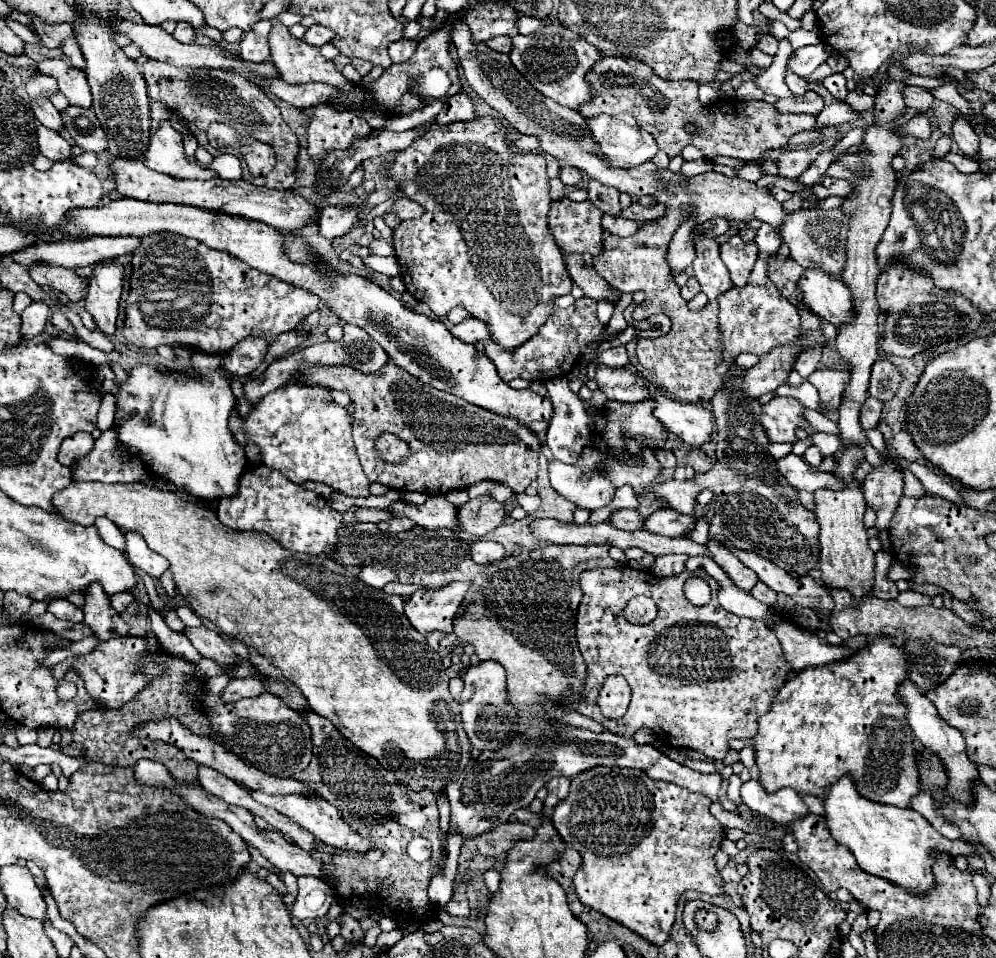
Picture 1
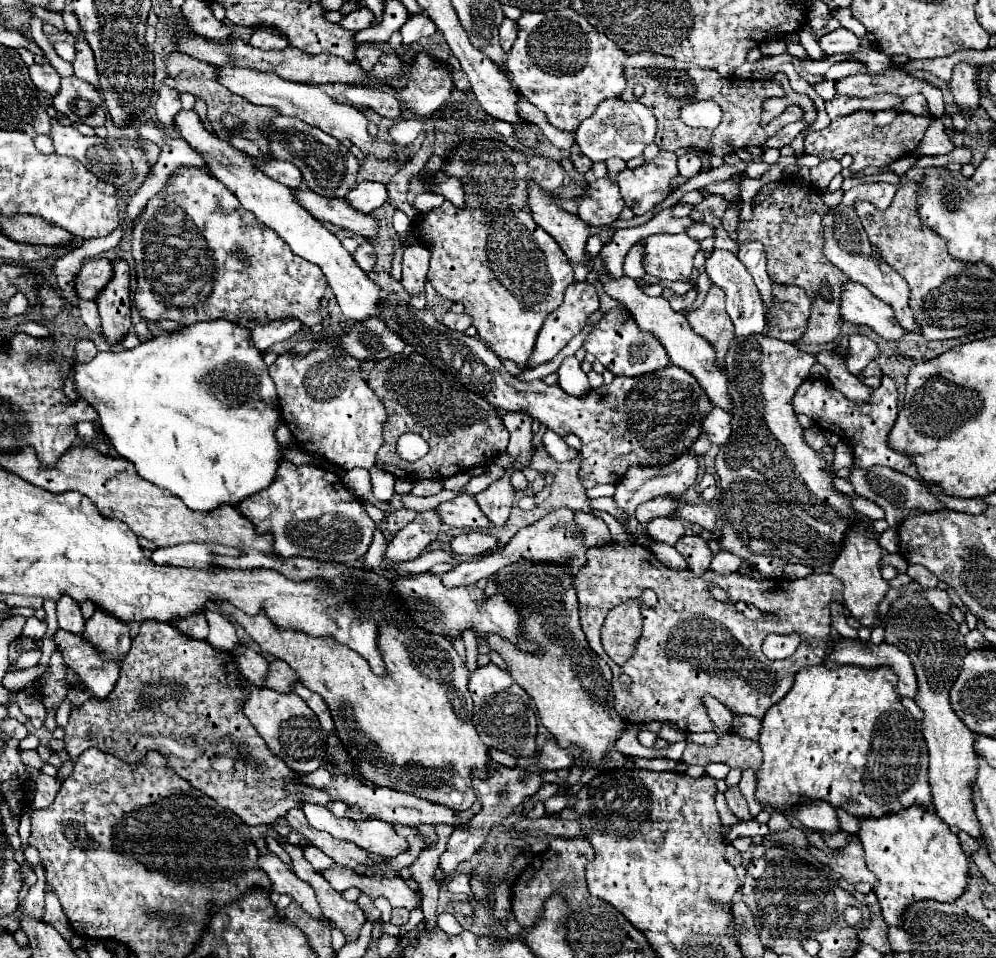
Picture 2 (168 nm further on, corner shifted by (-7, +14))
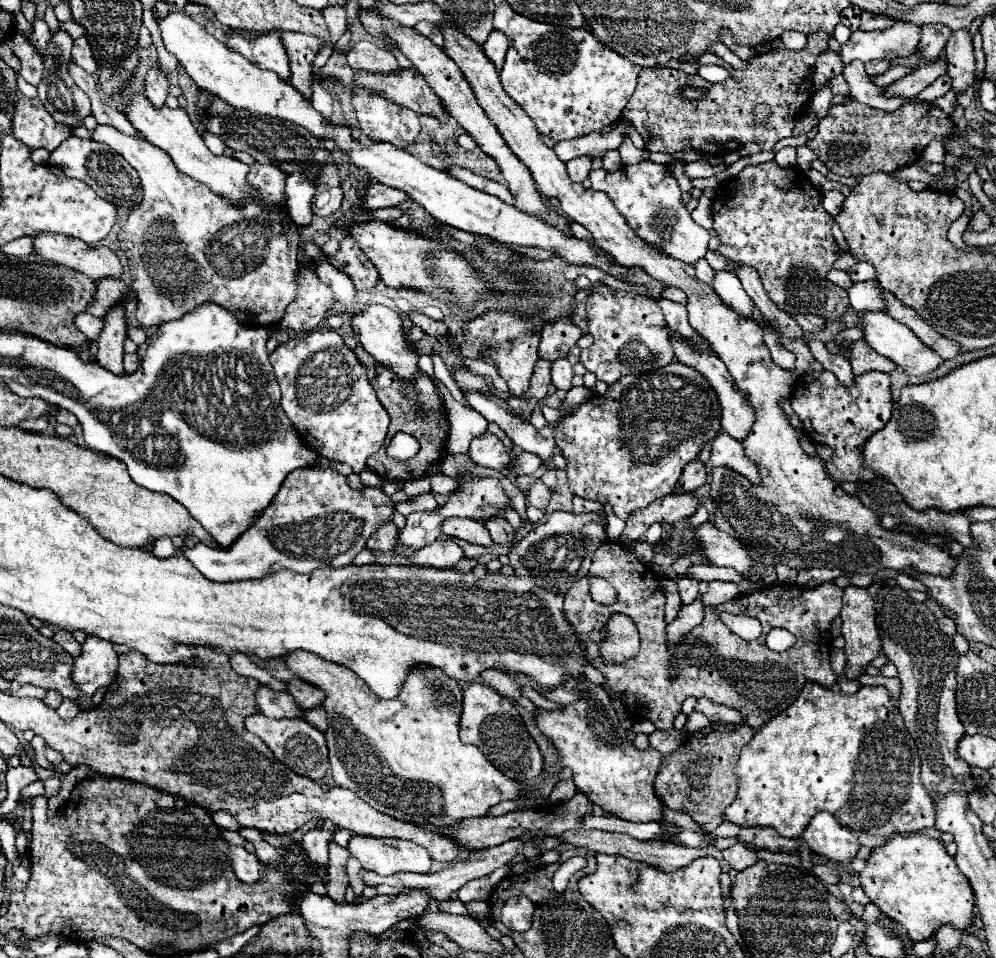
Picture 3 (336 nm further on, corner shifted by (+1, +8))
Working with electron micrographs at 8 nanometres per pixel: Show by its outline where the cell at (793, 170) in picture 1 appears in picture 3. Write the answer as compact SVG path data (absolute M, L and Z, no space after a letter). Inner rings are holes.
M851 98L829 108L827 118L819 122L817 136L807 142L807 146L833 174L859 178L873 172L893 172L909 166L921 158L921 152L929 142L945 140L955 134L957 128L953 120L931 102L907 102L895 112L883 112Z

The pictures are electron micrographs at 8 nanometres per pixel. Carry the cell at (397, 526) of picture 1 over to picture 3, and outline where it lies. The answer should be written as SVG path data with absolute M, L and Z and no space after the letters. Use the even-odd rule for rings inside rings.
M393 522L383 524L369 540L367 540L367 548L373 552L389 552L397 542L397 528Z

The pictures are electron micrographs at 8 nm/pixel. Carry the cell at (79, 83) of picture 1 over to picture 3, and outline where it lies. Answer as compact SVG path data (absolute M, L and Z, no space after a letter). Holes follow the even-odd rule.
M81 36L73 42L73 62L77 66L81 66L83 70L87 70L89 74L95 74L95 70L97 70L97 60L95 60L89 40L85 36Z

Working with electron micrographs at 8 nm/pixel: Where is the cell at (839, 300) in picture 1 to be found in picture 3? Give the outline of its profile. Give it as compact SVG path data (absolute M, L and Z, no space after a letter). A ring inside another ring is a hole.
M865 312L865 314L859 314L859 316L861 316L861 324L863 324L865 338L867 338L869 346L877 354L891 358L907 374L911 374L911 376L927 376L927 374L931 374L933 370L937 370L943 364L943 358L939 358L937 352L933 352L929 346L925 346L907 326L903 326L897 320L893 320L891 316L883 314L883 312Z

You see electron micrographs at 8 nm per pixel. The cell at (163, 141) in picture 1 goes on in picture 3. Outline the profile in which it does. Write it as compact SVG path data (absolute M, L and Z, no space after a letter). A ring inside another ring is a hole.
M159 66L149 68L147 78L145 78L145 94L153 106L159 108L165 104L165 98L169 94L169 80L167 80L167 74Z

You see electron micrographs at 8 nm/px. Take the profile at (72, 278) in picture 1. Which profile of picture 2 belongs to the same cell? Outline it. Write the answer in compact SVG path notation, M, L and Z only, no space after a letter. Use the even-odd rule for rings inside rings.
M91 258L83 262L79 274L75 276L75 292L81 298L95 298L97 292L109 282L111 270L113 266L105 258Z

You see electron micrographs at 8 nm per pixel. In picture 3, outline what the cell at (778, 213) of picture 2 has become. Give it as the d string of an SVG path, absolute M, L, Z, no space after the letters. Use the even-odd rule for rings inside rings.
M775 160L767 164L749 164L737 176L733 176L727 184L721 184L715 190L715 200L711 204L713 212L713 230L717 232L721 244L717 248L727 260L737 264L753 266L767 292L771 292L771 284L787 284L783 310L792 313L807 313L819 315L827 320L837 320L849 308L847 292L833 282L829 282L827 274L833 268L833 262L839 258L841 248L837 246L831 226L833 216L829 216L823 208L821 192L811 184L807 174L799 168L781 168Z

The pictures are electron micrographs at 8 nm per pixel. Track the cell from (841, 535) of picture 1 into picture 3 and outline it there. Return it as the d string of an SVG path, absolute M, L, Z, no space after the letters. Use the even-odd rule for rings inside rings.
M847 586L843 592L843 608L841 608L841 618L843 618L843 638L845 638L845 656L847 656L847 666L845 666L845 678L847 680L857 680L861 674L865 674L865 668L879 656L881 652L881 638L877 632L875 624L875 602L869 596L865 588L857 586Z

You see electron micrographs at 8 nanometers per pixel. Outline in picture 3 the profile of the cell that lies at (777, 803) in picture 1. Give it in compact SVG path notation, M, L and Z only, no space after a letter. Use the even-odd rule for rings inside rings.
M829 812L813 816L801 838L815 854L839 864L849 864L861 846L857 832L845 830Z

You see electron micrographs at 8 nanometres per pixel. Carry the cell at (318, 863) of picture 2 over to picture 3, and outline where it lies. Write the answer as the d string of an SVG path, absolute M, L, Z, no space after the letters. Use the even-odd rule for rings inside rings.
M323 822L321 828L313 828L303 836L301 848L305 852L305 858L315 862L317 866L327 866L327 846L333 840L333 834L337 830L337 824L333 822Z

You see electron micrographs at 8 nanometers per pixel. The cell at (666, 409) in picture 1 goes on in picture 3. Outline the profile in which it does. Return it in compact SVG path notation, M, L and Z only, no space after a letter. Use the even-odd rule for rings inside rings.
M719 432L713 440L713 450L711 450L711 464L713 466L727 466L741 476L745 476L751 484L761 484L759 476L759 466L755 466L743 452L741 442L733 440L727 432Z

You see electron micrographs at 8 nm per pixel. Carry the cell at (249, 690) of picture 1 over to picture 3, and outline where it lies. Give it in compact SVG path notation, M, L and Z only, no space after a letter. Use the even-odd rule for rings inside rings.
M295 678L293 682L289 682L289 690L287 690L287 692L289 692L289 694L295 698L295 702L297 702L299 706L303 706L305 710L307 710L307 708L319 708L319 706L323 704L323 700L325 700L325 694L319 692L317 686L307 684L307 682L303 682L301 678Z

